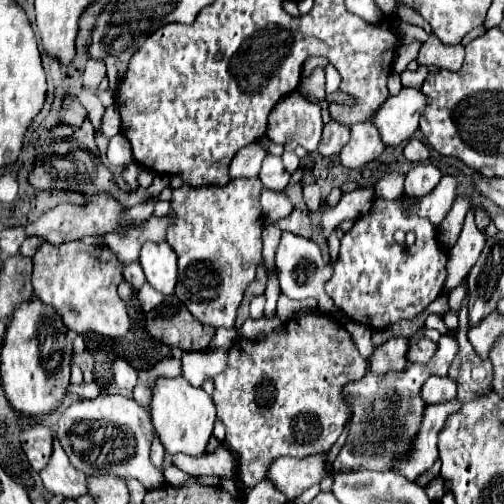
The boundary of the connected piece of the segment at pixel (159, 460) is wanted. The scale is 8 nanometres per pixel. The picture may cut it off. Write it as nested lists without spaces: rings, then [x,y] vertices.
[[[155,434],[155,438],[151,446],[151,462],[155,468],[159,468],[159,470],[161,470],[161,466],[163,466],[164,456],[165,449],[163,446],[161,446],[161,441],[159,440],[157,434]]]

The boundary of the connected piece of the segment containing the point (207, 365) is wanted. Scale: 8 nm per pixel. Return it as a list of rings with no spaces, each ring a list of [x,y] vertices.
[[[221,348],[183,352],[181,356],[181,374],[197,388],[203,386],[205,380],[215,380],[223,368],[227,368],[227,358],[221,354]]]

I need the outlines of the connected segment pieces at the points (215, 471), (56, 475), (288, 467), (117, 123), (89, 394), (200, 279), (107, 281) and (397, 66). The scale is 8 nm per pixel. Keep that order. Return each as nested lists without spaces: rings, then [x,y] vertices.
[[[221,446],[219,450],[209,452],[205,456],[199,456],[199,458],[175,454],[173,464],[193,478],[219,476],[223,480],[223,478],[235,478],[235,474],[237,474],[237,460],[235,460],[233,452],[225,446]]]
[[[55,438],[55,448],[51,454],[51,460],[47,468],[41,472],[43,486],[51,494],[59,494],[65,498],[79,498],[87,492],[87,476],[79,470],[75,470],[63,452],[61,444]]]
[[[313,454],[307,458],[279,458],[271,464],[267,480],[271,480],[289,500],[297,498],[303,490],[329,476],[327,454]]]
[[[109,106],[107,112],[103,114],[103,120],[101,120],[101,130],[107,138],[113,138],[115,134],[121,132],[121,120],[119,120],[119,112],[115,106]]]
[[[91,382],[91,384],[81,384],[81,386],[69,386],[69,392],[75,392],[79,394],[81,398],[97,398],[99,394],[103,394],[103,390]]]
[[[255,176],[251,180],[231,180],[223,188],[191,188],[183,184],[173,190],[171,208],[177,218],[167,232],[167,242],[179,256],[175,294],[201,324],[233,328],[243,294],[255,280],[255,270],[261,262],[261,228],[265,222],[257,204],[261,188],[263,184]]]
[[[69,242],[63,246],[43,244],[33,256],[33,290],[43,304],[51,304],[59,312],[67,330],[75,334],[101,334],[123,338],[129,332],[127,306],[117,288],[123,282],[123,262],[109,246],[87,246],[85,242]]]
[[[413,42],[413,44],[403,44],[397,48],[395,52],[395,60],[393,60],[393,70],[395,72],[403,72],[407,68],[407,64],[417,58],[417,52],[419,52],[419,46],[421,42]]]

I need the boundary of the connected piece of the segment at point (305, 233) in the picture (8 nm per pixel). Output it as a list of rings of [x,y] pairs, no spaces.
[[[293,210],[287,218],[279,220],[279,228],[303,238],[311,238],[311,220],[309,220],[309,214],[303,210]]]

